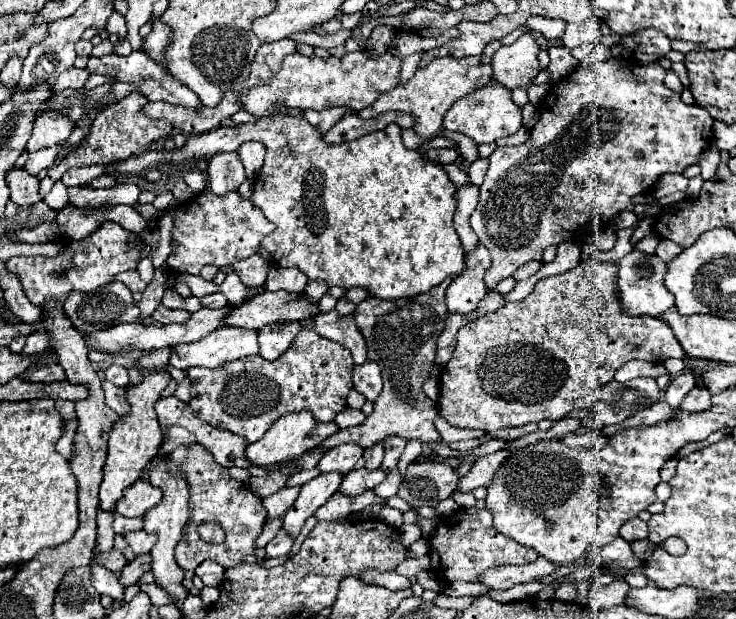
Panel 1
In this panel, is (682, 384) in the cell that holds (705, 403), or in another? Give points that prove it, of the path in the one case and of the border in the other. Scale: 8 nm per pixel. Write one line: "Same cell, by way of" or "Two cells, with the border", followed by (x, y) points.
Two cells, with the border (678, 409), (679, 405), (684, 401), (684, 398), (696, 386)

